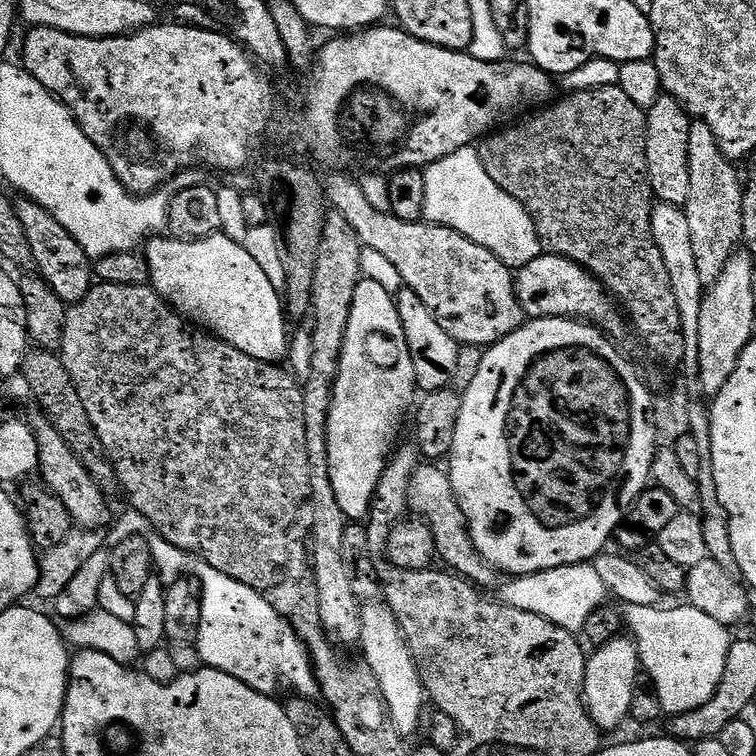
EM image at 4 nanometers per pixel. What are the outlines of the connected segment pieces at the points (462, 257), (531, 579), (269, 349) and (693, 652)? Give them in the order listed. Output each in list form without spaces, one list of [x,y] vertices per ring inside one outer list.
[[[332,174],[325,177],[324,185],[327,203],[338,216],[349,222],[361,245],[367,251],[369,248],[370,251],[377,252],[390,267],[396,268],[397,274],[400,275],[399,283],[418,294],[422,302],[426,302],[426,310],[430,310],[430,314],[438,318],[438,326],[442,326],[442,330],[446,330],[446,334],[450,334],[450,338],[454,338],[457,344],[491,346],[525,323],[524,311],[516,297],[513,269],[490,250],[486,250],[486,246],[441,224],[429,224],[424,220],[408,223],[391,213],[374,210],[355,177],[352,179],[344,174]]]
[[[591,563],[551,568],[529,576],[513,576],[505,579],[498,588],[501,604],[538,614],[573,634],[583,629],[586,618],[590,618],[596,608],[601,608],[609,596],[606,586],[602,584],[602,578],[598,578],[598,572]]]
[[[156,234],[143,245],[142,255],[148,264],[150,286],[169,308],[211,335],[225,340],[230,346],[242,350],[242,354],[250,354],[250,358],[258,358],[267,364],[280,364],[283,361],[283,356],[288,352],[289,325],[286,323],[281,293],[262,271],[262,266],[258,266],[258,262],[246,254],[243,244],[223,234],[207,236],[201,240],[178,240]]]
[[[627,606],[622,615],[627,631],[635,639],[641,669],[656,689],[661,709],[668,716],[677,716],[714,698],[726,670],[733,637],[728,636],[725,625],[714,622],[714,618],[702,614],[702,610],[691,606],[664,607]]]

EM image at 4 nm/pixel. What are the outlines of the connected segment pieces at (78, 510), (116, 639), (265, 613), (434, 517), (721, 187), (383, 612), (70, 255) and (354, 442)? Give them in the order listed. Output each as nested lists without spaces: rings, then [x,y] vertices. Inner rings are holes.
[[[43,419],[34,424],[40,451],[38,476],[40,474],[41,477],[39,476],[39,479],[45,488],[51,490],[60,499],[62,506],[66,506],[66,510],[70,510],[73,521],[79,527],[99,529],[104,515],[108,512],[108,504],[104,501],[105,489],[96,483],[95,478],[86,470],[86,466],[82,466],[82,462],[74,454],[74,450],[70,450],[70,446],[66,446],[66,442],[62,440],[62,434],[58,434],[51,419]]]
[[[100,549],[98,554],[94,554],[74,574],[74,578],[70,580],[67,594],[84,613],[72,619],[61,619],[58,624],[60,637],[64,639],[65,644],[73,649],[98,650],[98,654],[106,654],[108,657],[114,658],[114,662],[132,666],[142,656],[138,646],[138,634],[134,634],[134,624],[132,622],[122,622],[122,618],[118,618],[114,614],[106,614],[106,610],[99,608],[98,604],[99,587],[102,586],[102,582],[110,574],[110,571],[111,557],[105,549]],[[92,608],[93,612],[88,612]]]
[[[209,564],[197,565],[194,578],[200,583],[200,629],[195,645],[201,665],[222,670],[270,697],[283,688],[293,688],[300,698],[319,697],[320,684],[312,670],[312,659],[288,619],[250,586],[226,578],[222,570],[214,570]]]
[[[424,462],[414,470],[408,487],[408,506],[419,519],[431,526],[436,539],[436,554],[439,563],[445,569],[455,572],[457,576],[464,577],[481,589],[492,590],[497,587],[498,573],[486,563],[482,554],[478,554],[470,538],[470,530],[462,514],[462,508],[458,506],[458,498],[454,494],[450,478],[443,467],[432,462]]]
[[[693,122],[690,126],[690,198],[682,205],[686,218],[690,222],[690,243],[694,246],[695,265],[701,282],[710,286],[722,272],[729,257],[741,247],[744,238],[742,226],[742,202],[744,201],[744,184],[742,176],[736,173],[737,165],[729,160],[718,146],[714,132],[703,122]]]
[[[383,602],[365,603],[361,607],[360,617],[362,634],[358,648],[359,651],[364,651],[363,663],[368,664],[370,670],[374,670],[374,678],[378,678],[378,686],[382,686],[390,722],[394,722],[394,730],[398,730],[398,734],[405,738],[412,738],[419,728],[421,731],[422,721],[425,719],[426,693],[423,684],[420,683],[420,672],[412,660],[407,642],[404,641],[404,632],[398,626],[388,605]]]
[[[20,198],[15,201],[16,213],[19,221],[22,222],[23,229],[26,230],[26,239],[30,241],[30,254],[32,255],[32,264],[40,267],[38,276],[48,284],[50,290],[54,292],[67,306],[77,304],[91,290],[94,283],[94,264],[88,255],[82,250],[82,246],[38,202],[27,198]]]
[[[362,278],[354,290],[350,306],[346,336],[340,354],[340,368],[336,371],[336,382],[332,385],[326,430],[330,486],[334,486],[338,506],[342,506],[342,514],[349,522],[367,521],[368,513],[372,511],[372,496],[384,473],[384,465],[393,455],[400,423],[403,422],[408,407],[410,412],[417,396],[414,362],[410,358],[410,346],[406,346],[406,330],[402,330],[402,318],[398,318],[396,297],[391,291],[388,293],[386,285]]]

